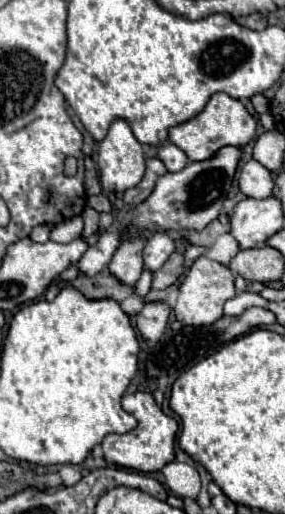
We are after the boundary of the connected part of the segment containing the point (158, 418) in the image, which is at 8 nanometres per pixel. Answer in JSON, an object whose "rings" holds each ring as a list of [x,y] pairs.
{"rings":[[[135,392],[123,396],[123,410],[133,414],[137,418],[137,426],[125,434],[107,434],[101,442],[105,460],[123,468],[133,468],[139,472],[155,472],[161,470],[167,462],[175,458],[173,446],[175,446],[175,434],[177,434],[177,420],[163,414],[163,410],[157,406],[153,396],[149,392]]]}

